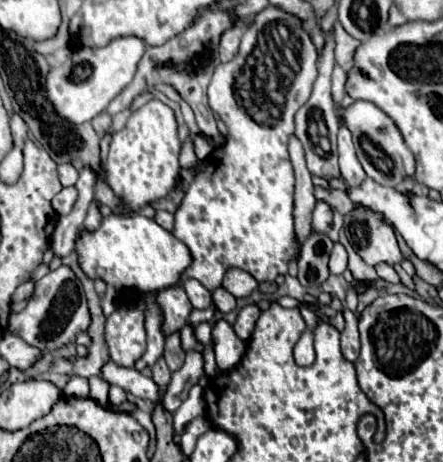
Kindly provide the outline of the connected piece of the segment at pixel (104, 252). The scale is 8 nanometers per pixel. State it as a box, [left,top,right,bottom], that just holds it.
[75,215,191,317]

